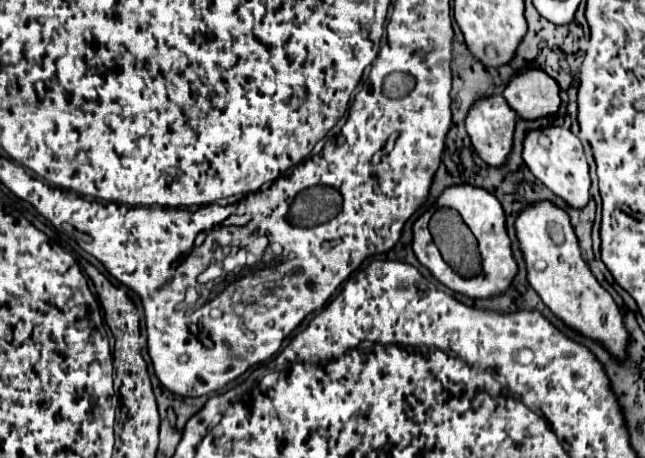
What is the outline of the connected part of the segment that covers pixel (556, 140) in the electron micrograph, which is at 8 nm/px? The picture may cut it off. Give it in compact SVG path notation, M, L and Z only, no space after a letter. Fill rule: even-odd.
M552 126L544 130L532 130L524 140L524 162L530 172L570 208L584 208L590 200L590 176L582 142L566 128Z

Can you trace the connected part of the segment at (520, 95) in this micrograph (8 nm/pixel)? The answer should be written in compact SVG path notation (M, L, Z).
M524 68L514 74L504 90L504 98L524 120L538 120L556 114L562 104L556 80L534 68Z

